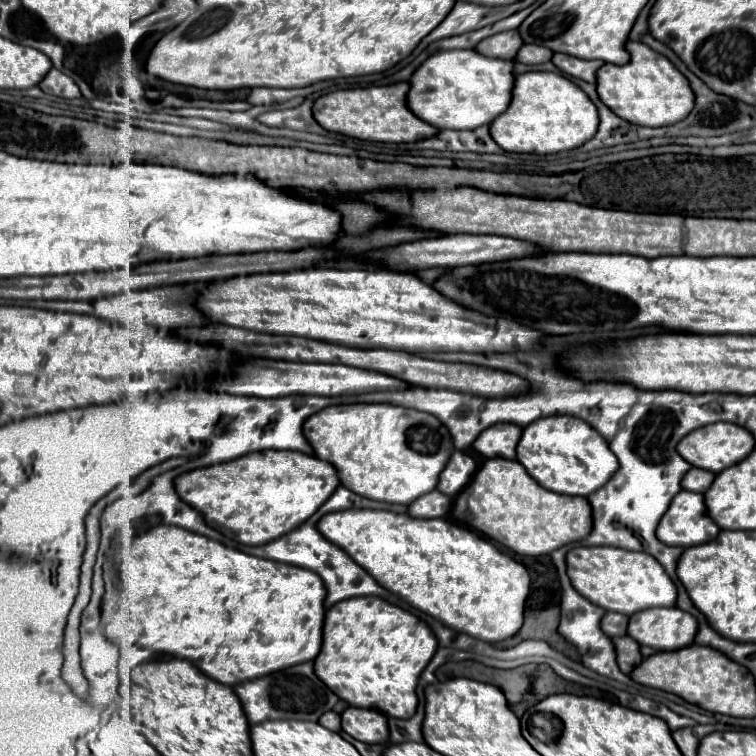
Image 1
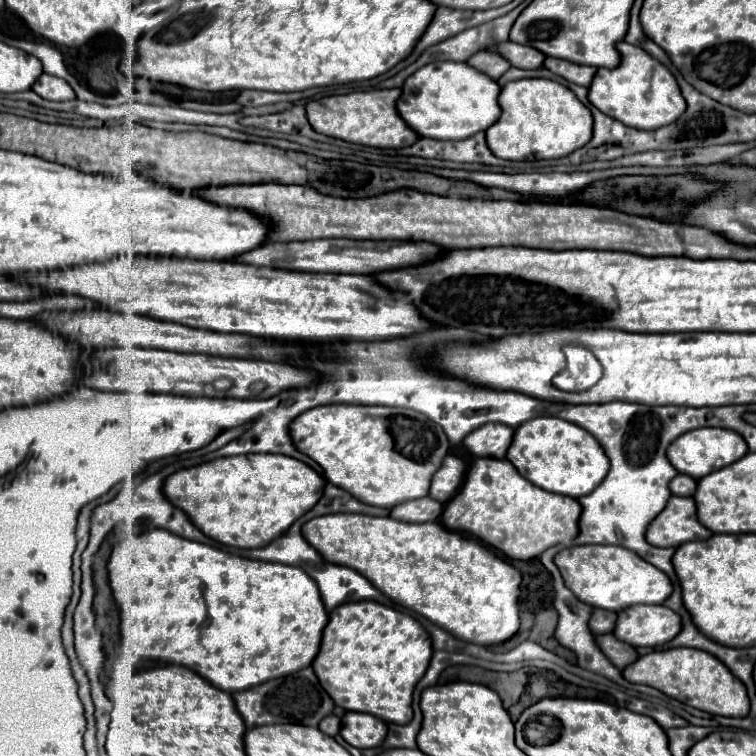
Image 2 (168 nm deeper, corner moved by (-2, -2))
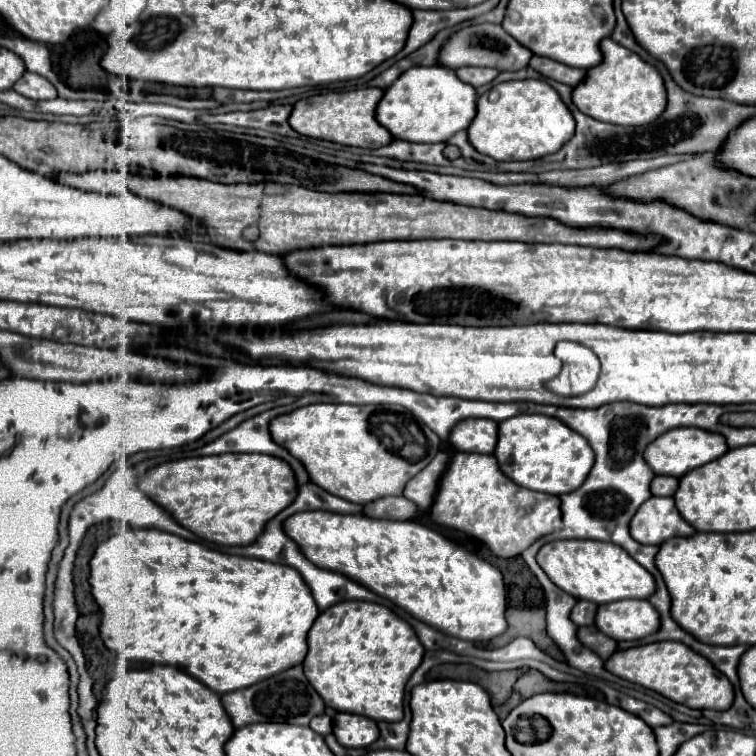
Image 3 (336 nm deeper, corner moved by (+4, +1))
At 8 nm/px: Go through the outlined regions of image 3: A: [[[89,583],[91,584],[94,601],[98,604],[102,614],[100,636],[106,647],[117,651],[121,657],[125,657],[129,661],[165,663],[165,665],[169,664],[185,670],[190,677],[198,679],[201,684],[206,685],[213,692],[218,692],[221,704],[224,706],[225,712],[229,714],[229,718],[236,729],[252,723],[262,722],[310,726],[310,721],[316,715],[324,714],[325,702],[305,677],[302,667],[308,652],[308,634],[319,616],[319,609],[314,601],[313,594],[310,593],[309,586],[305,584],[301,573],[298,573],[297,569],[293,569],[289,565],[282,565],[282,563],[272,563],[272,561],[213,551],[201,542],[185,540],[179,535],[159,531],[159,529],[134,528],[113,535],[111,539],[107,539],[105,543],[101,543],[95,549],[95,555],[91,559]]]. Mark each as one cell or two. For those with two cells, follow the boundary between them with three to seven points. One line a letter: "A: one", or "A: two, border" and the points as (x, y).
A: two, border (301, 665), (290, 666), (277, 674), (248, 686), (225, 691), (219, 695)

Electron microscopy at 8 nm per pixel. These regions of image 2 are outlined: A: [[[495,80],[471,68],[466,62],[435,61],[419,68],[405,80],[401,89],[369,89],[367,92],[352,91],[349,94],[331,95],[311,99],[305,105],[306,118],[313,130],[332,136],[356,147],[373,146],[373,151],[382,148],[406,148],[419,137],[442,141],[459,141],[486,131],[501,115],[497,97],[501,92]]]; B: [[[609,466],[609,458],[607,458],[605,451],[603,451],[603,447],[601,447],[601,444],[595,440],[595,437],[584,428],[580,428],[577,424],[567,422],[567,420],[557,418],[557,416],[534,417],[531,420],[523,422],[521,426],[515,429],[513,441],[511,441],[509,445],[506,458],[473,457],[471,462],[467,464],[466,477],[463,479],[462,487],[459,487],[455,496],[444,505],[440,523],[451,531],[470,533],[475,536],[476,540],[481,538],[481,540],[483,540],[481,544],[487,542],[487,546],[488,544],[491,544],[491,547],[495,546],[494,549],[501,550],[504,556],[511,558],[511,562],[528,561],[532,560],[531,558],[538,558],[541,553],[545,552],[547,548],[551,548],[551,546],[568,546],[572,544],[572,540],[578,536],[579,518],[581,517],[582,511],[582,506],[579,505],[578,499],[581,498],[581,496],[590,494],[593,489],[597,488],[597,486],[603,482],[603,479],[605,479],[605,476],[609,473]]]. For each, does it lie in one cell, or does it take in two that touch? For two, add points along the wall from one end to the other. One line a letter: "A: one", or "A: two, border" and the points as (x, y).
A: two, border (401, 89), (395, 103), (396, 111), (402, 120), (420, 136)
B: two, border (506, 458), (517, 471), (538, 487), (577, 499)

